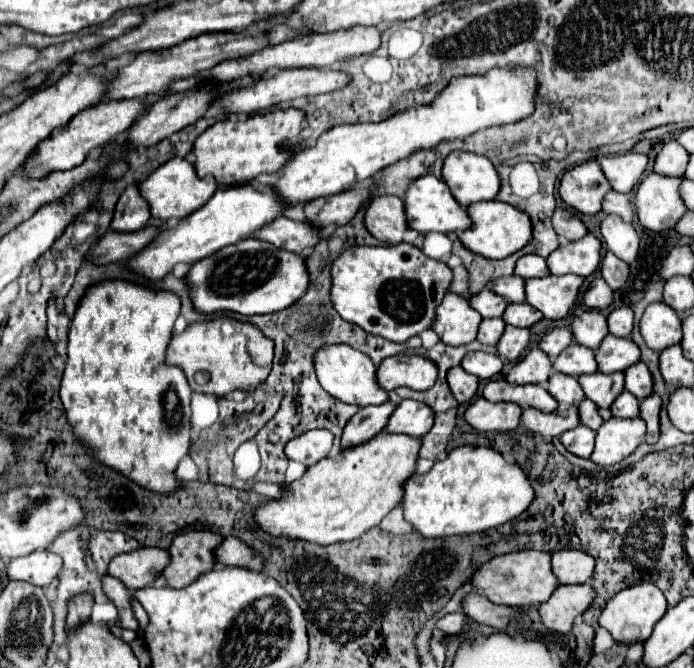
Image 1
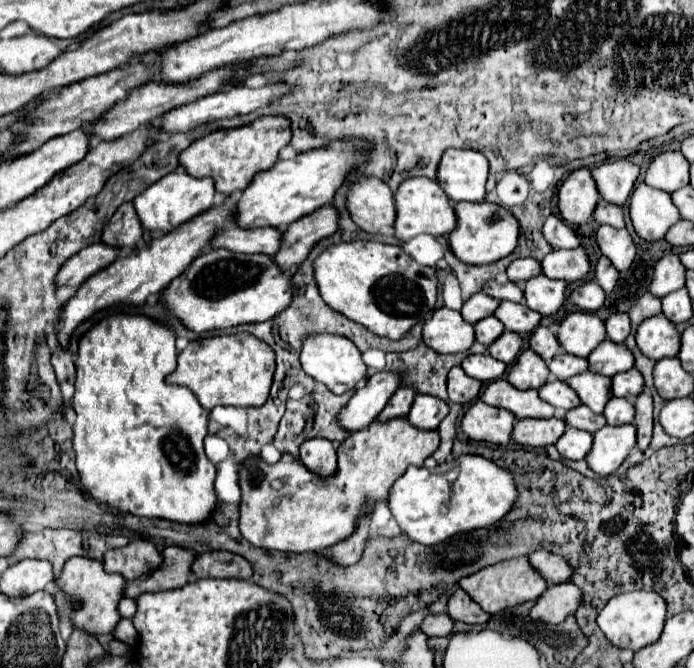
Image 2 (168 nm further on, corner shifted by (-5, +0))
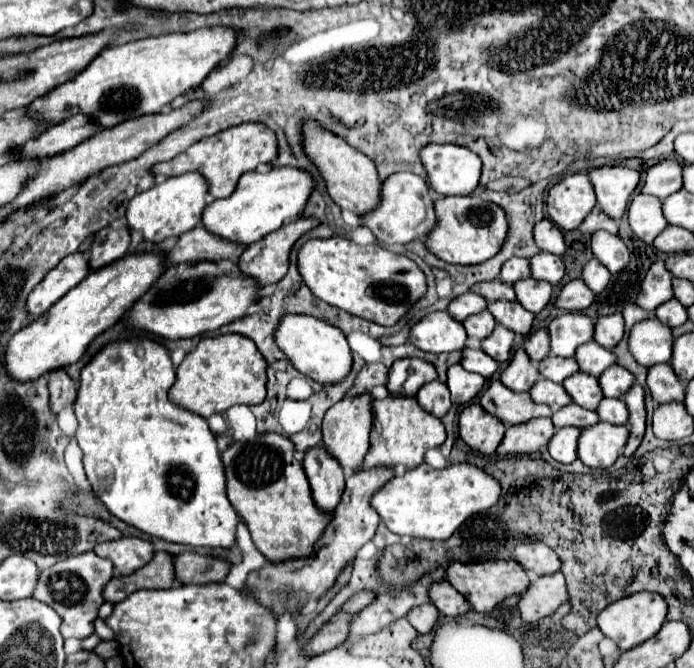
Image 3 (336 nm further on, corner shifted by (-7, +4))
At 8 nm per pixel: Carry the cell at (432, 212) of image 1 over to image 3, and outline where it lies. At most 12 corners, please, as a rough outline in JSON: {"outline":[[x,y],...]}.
{"outline":[[412,172],[382,182],[380,206],[362,216],[384,244],[426,238],[434,200]]}

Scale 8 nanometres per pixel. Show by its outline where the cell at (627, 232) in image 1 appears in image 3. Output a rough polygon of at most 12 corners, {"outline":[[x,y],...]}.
{"outline":[[592,234],[594,256],[612,272],[626,268],[630,252],[618,234]]}

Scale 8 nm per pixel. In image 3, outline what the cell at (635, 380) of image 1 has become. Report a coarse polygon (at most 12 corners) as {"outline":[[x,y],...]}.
{"outline":[[622,366],[608,368],[600,378],[606,398],[622,398],[634,374]]}

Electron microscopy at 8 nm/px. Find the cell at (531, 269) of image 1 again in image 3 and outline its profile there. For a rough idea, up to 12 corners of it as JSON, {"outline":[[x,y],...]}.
{"outline":[[512,258],[504,262],[500,280],[514,284],[528,278],[530,260]]}

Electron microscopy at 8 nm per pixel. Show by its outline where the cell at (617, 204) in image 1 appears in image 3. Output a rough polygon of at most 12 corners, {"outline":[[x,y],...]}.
{"outline":[[600,208],[586,216],[578,230],[594,234],[608,230],[616,234],[618,222],[604,216]]}

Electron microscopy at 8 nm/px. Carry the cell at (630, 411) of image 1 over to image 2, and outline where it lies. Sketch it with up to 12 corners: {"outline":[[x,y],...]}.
{"outline":[[610,398],[604,418],[610,426],[630,424],[634,406],[622,398]]}

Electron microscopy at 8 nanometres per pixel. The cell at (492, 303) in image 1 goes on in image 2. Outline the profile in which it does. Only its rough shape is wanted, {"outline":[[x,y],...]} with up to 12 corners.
{"outline":[[484,292],[468,298],[460,310],[470,324],[494,314],[498,300]]}

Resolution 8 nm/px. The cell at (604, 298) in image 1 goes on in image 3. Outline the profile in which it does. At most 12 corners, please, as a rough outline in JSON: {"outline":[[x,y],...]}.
{"outline":[[582,278],[570,280],[556,298],[562,310],[584,310],[594,292]]}

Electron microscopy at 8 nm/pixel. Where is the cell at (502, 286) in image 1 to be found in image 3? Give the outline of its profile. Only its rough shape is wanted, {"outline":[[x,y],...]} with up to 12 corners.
{"outline":[[500,280],[480,282],[472,292],[494,300],[516,300],[514,288]]}

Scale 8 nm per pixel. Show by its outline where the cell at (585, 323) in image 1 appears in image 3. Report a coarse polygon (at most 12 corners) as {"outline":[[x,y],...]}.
{"outline":[[566,312],[548,326],[550,352],[570,358],[594,336],[594,320]]}

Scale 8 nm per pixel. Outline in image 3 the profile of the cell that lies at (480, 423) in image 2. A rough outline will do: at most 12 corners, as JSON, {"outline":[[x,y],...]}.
{"outline":[[478,404],[460,412],[460,438],[486,456],[496,454],[506,432]]}

